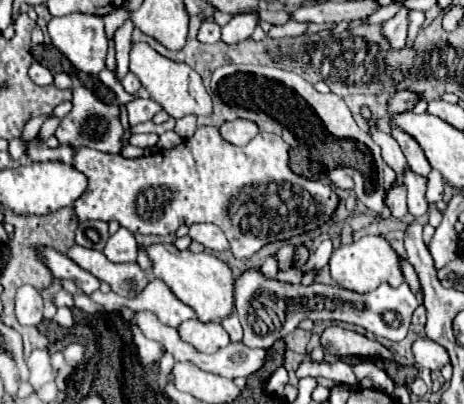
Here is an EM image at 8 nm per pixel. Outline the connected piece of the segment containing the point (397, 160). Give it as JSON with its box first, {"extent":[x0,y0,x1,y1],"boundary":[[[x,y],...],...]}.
{"extent":[371,126,409,176],"boundary":[[[375,126],[371,128],[371,134],[373,134],[373,140],[381,146],[383,160],[385,160],[385,162],[395,170],[395,174],[399,174],[399,176],[401,176],[401,172],[405,172],[405,168],[407,168],[409,164],[407,164],[407,160],[405,160],[403,152],[401,152],[399,144],[393,140],[393,136],[379,132]]]}

